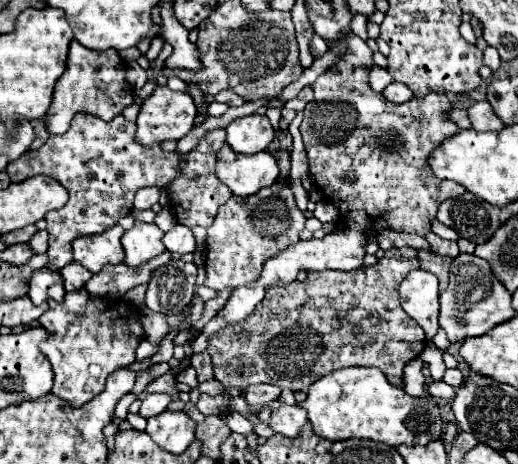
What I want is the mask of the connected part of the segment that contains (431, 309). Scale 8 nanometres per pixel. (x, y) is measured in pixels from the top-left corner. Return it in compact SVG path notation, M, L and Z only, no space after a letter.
M417 269L411 271L399 285L403 310L425 330L431 340L437 334L439 316L439 280L430 272Z

